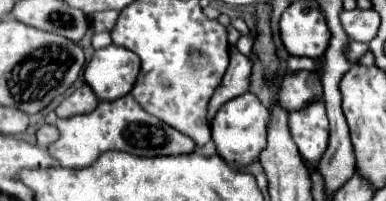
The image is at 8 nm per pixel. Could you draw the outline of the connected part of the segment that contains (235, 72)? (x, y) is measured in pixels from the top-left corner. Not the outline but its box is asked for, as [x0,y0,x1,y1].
[208,46,252,120]

